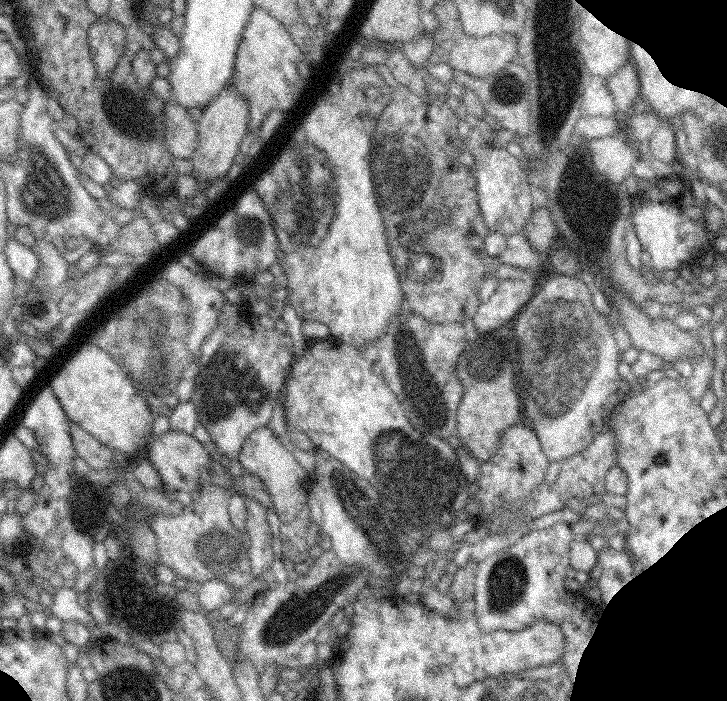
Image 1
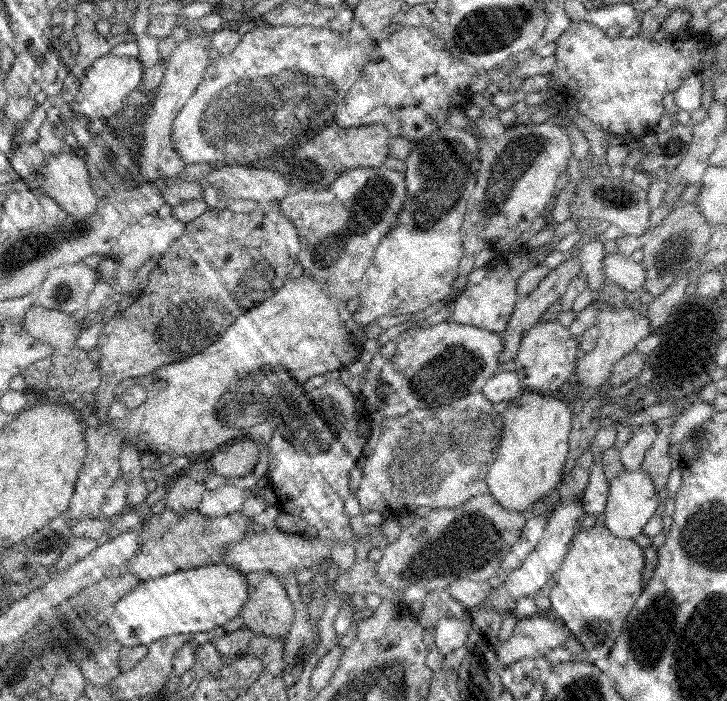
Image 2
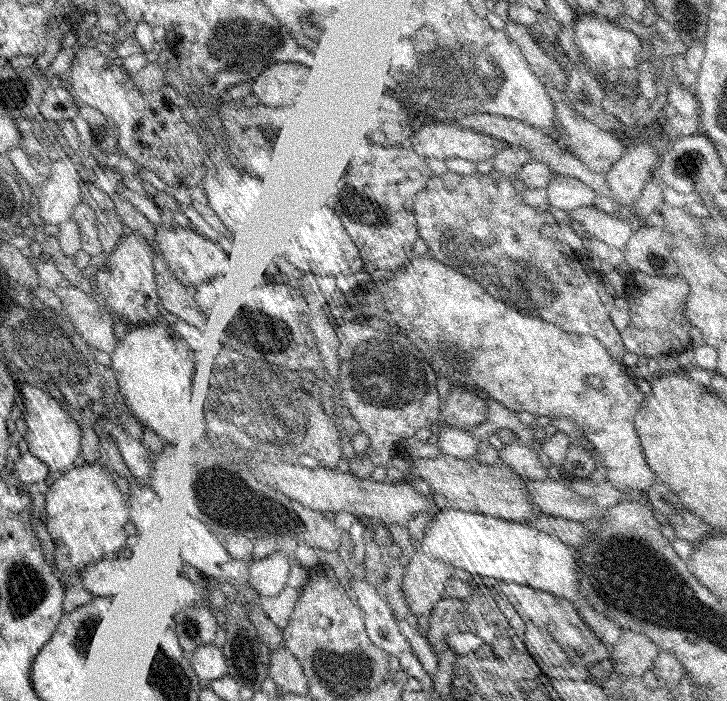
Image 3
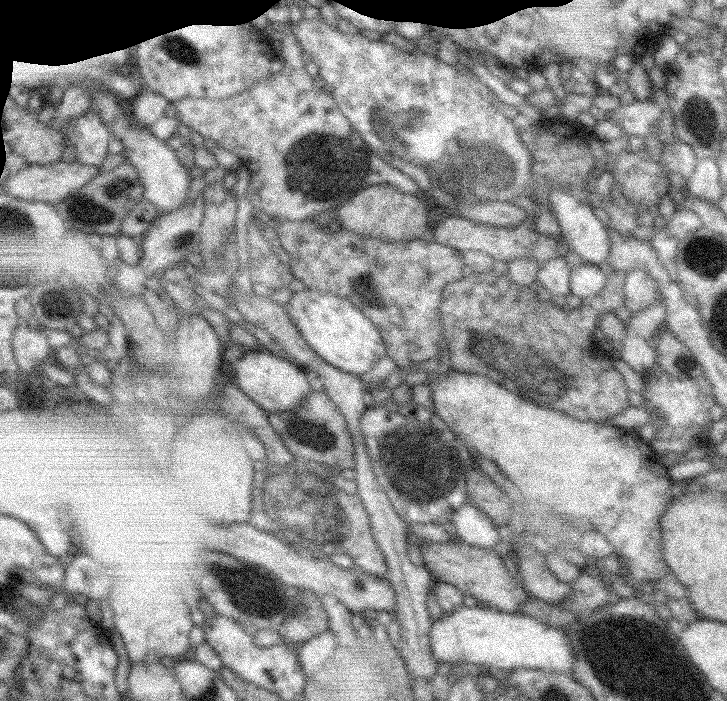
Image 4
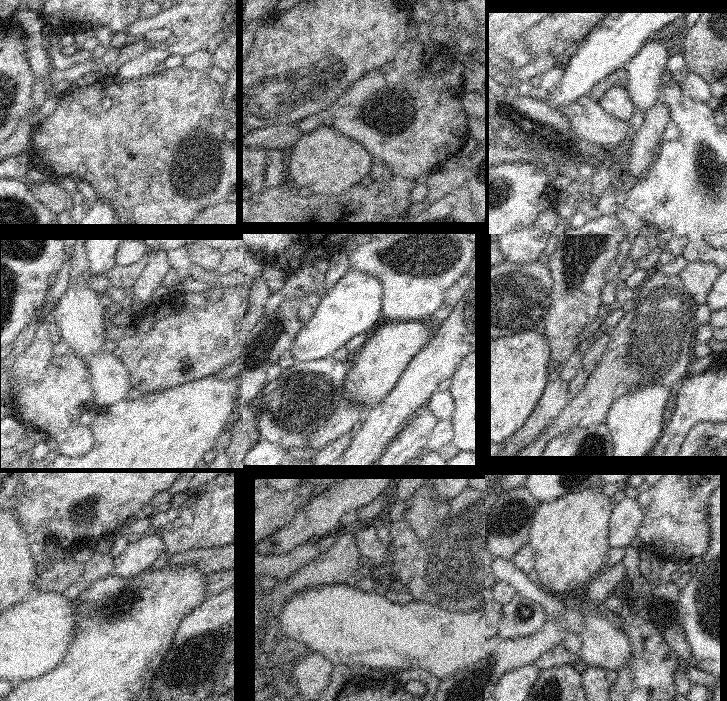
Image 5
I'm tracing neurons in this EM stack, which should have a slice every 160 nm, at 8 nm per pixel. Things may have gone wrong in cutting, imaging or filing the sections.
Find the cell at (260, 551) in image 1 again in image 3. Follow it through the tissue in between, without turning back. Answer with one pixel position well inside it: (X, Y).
(173, 297)

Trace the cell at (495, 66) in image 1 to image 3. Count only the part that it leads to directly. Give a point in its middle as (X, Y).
(656, 326)

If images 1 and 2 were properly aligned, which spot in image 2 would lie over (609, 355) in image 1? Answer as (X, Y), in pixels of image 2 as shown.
(231, 68)

